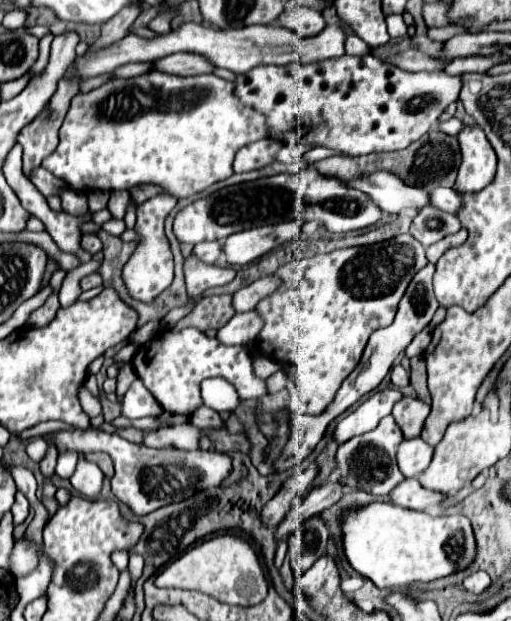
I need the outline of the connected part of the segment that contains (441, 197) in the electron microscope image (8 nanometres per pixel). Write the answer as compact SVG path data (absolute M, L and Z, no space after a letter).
M434 188L430 190L430 194L432 194L432 206L448 214L458 214L458 210L462 208L462 196L452 188Z

